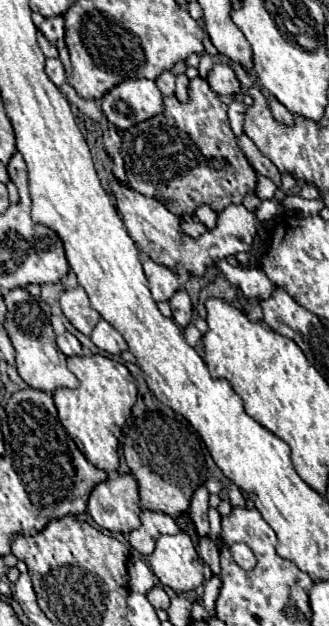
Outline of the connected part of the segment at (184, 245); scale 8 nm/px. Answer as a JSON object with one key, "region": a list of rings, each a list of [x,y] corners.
{"region":[[[110,180],[110,192],[116,198],[116,210],[122,218],[122,224],[128,232],[128,236],[136,242],[136,246],[158,264],[176,270],[178,264],[184,266],[188,274],[204,276],[210,266],[214,266],[220,258],[226,258],[230,254],[249,252],[252,248],[258,220],[254,212],[246,210],[243,204],[232,204],[218,213],[217,224],[199,238],[192,238],[180,228],[180,218],[168,210],[168,206],[162,200],[142,196],[140,192],[132,190],[128,184],[120,180]]]}

